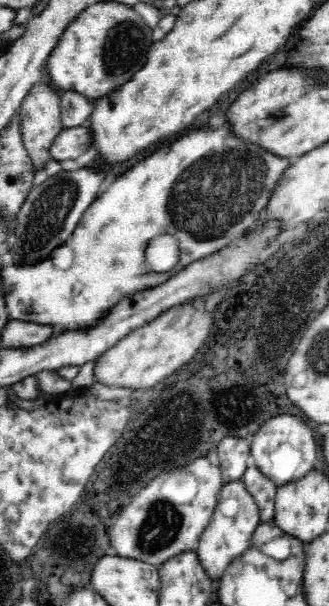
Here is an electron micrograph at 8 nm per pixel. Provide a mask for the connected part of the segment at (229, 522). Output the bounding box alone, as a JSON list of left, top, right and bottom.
[195,478,261,580]

